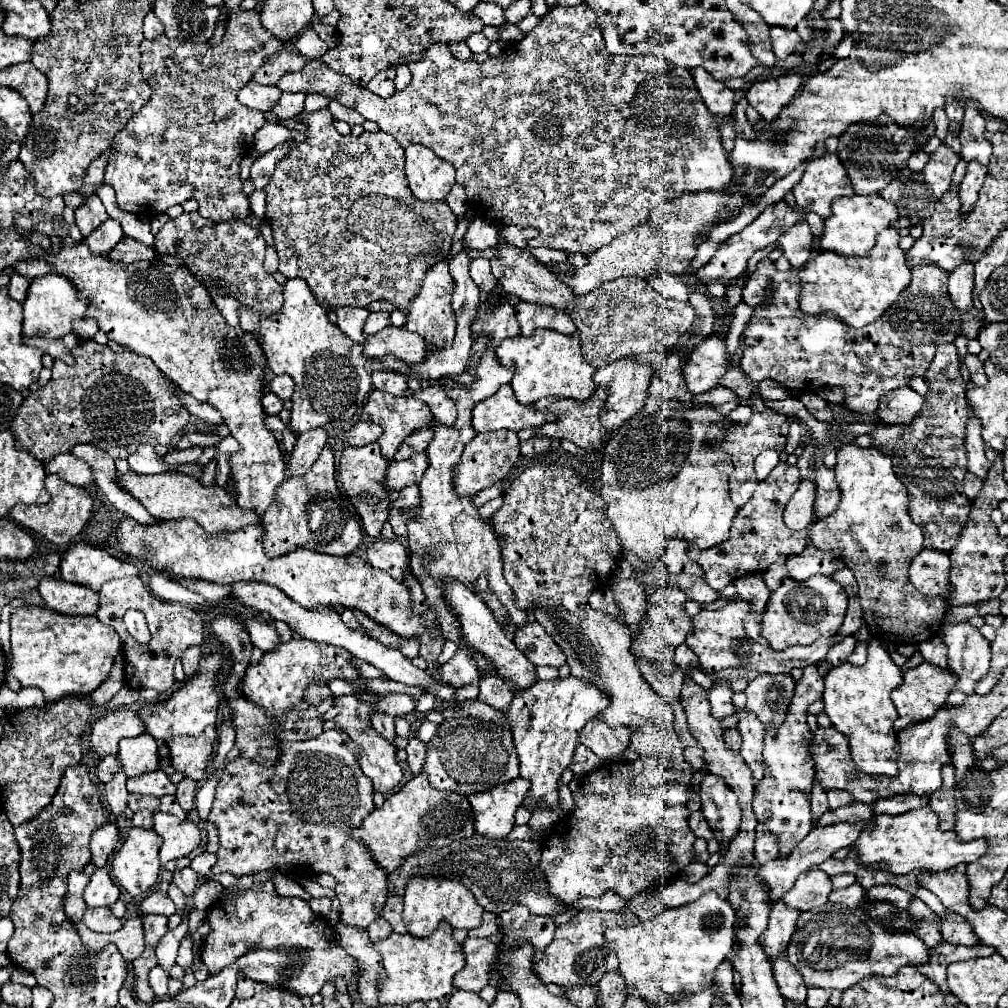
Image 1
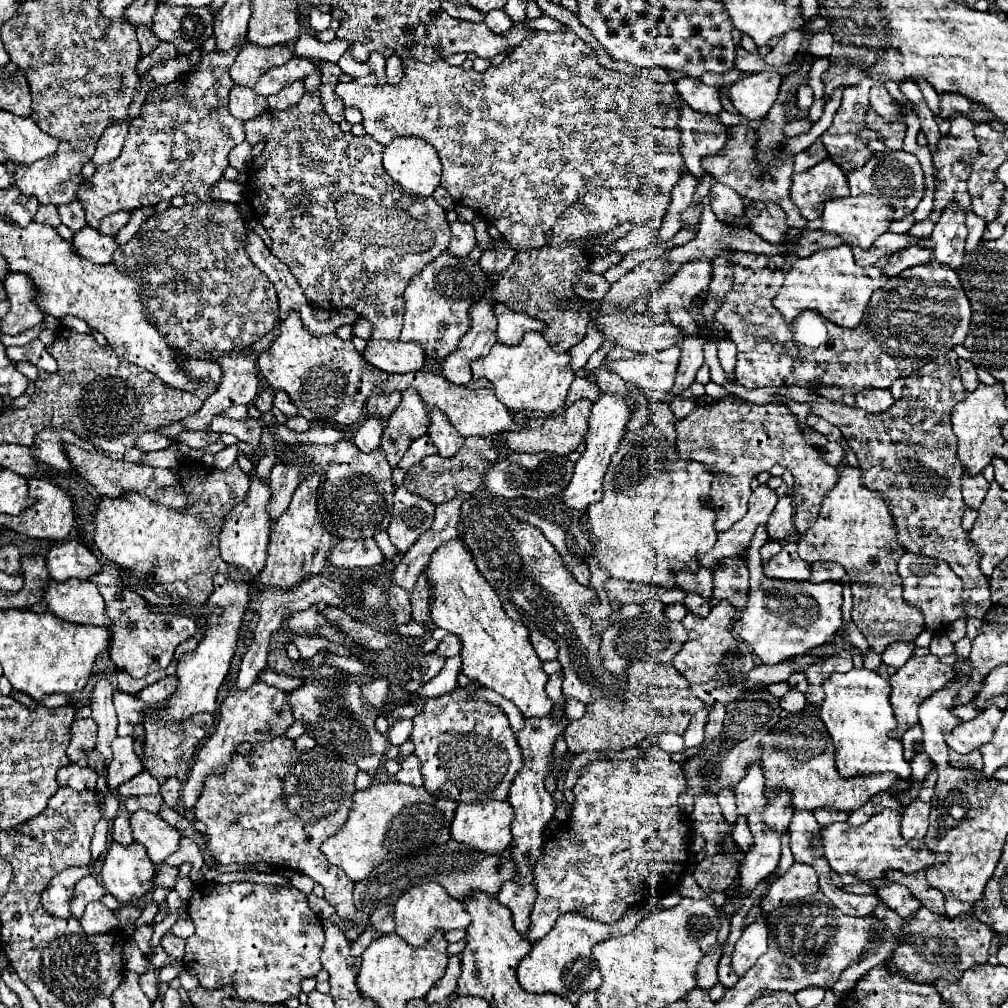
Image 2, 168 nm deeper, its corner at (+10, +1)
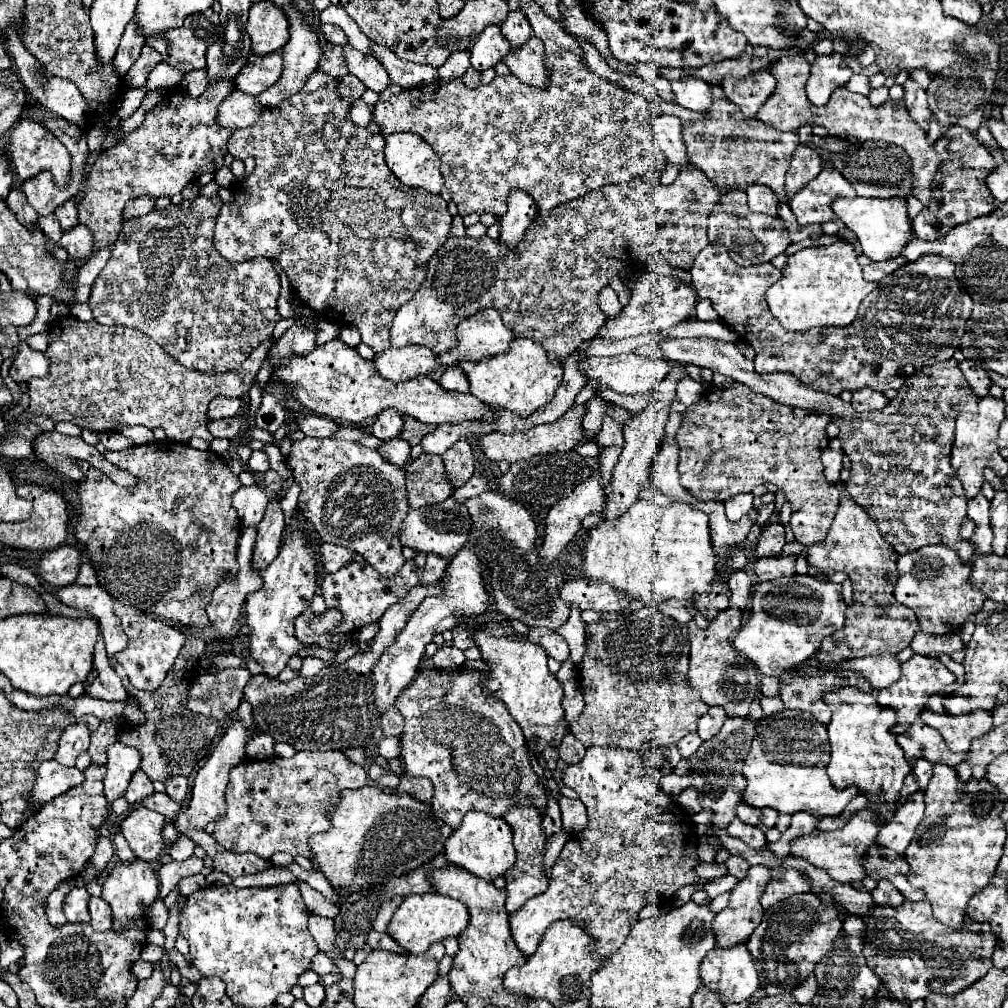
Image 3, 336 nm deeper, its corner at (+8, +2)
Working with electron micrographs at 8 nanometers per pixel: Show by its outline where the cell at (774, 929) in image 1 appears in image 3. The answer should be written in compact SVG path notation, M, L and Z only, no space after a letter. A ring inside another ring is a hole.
M744 943L730 947L730 949L720 949L716 947L714 951L710 951L710 955L706 955L706 959L702 961L700 967L700 979L702 985L712 989L722 1005L728 1003L740 1003L746 1001L750 995L754 995L760 989L760 979L758 979L758 971L754 967L754 961L746 949Z

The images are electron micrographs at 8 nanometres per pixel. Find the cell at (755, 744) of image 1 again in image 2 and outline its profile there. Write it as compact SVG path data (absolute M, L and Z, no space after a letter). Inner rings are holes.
M754 762L746 768L746 776L736 784L736 806L740 816L748 816L750 812L758 812L766 806L764 796L764 774L760 762Z

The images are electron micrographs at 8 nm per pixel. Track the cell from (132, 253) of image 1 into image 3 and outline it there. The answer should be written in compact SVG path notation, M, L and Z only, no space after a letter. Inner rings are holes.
M76 225L70 231L62 233L62 237L58 241L58 247L66 249L72 259L82 261L82 259L90 257L90 253L92 253L92 241L94 241L92 233L84 225Z

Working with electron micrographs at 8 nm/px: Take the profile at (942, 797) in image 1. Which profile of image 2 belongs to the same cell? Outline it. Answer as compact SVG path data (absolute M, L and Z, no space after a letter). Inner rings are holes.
M912 802L904 808L902 816L902 836L906 840L922 840L928 832L928 818L930 818L930 802Z

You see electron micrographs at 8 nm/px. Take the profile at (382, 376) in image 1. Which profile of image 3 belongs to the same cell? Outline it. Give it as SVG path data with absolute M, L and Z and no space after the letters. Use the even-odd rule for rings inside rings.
M388 409L388 411L382 411L382 415L376 417L376 423L372 427L372 435L378 437L380 441L388 441L388 439L400 437L402 427L404 427L402 417L396 411Z

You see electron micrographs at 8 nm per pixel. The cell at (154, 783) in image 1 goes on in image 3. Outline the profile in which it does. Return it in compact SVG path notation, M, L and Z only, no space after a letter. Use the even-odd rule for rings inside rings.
M136 771L136 775L130 779L130 785L128 785L128 791L126 791L126 799L130 805L136 805L136 803L142 803L146 797L150 797L154 793L154 787L152 787L152 781L146 777L144 771Z

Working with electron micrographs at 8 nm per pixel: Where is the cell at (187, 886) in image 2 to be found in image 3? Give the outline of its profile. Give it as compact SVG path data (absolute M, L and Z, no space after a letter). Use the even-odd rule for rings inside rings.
M240 721L232 723L232 727L226 731L226 735L220 739L220 743L214 747L214 751L210 753L210 757L206 759L204 767L200 767L200 771L194 777L194 787L192 787L192 797L190 803L186 807L186 811L180 811L176 817L176 829L178 829L178 837L176 841L170 845L170 857L174 861L186 861L192 853L196 843L186 835L186 831L190 829L206 829L208 823L222 819L222 815L226 813L226 803L224 803L224 791L226 791L226 783L228 783L228 773L232 767L236 767L238 763L242 763L246 759L246 743L258 735L258 729L248 731Z

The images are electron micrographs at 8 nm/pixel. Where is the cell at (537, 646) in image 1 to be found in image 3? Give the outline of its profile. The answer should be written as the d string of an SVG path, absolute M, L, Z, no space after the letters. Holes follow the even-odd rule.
M532 627L530 633L528 633L528 639L534 641L536 645L540 645L548 657L554 657L556 661L564 663L568 657L570 657L570 649L568 649L568 643L564 641L562 635L558 635L556 631L552 629L546 629L546 627Z

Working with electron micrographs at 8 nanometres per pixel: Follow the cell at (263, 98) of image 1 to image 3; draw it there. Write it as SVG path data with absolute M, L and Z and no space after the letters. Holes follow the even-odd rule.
M234 89L222 103L218 111L218 125L236 131L242 127L250 127L258 121L262 113L262 107L252 95L246 95L238 89Z

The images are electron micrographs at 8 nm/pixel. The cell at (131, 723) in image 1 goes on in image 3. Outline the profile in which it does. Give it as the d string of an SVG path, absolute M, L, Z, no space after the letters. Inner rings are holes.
M74 723L70 725L62 737L60 737L60 745L58 751L54 755L54 759L64 765L64 767L74 767L74 761L80 753L84 753L90 745L90 731L86 725L82 723Z

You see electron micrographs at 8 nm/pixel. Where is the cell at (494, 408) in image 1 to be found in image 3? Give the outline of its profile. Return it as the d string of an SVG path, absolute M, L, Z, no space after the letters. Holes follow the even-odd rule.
M340 339L328 341L324 347L314 349L306 357L290 357L276 371L284 385L294 385L294 397L312 413L334 419L360 423L368 417L376 417L386 409L394 409L400 415L410 415L422 423L460 423L468 419L490 419L492 411L488 405L478 401L470 393L454 393L442 389L430 377L416 377L406 383L392 383L378 375L372 361L358 355L356 349L348 347Z

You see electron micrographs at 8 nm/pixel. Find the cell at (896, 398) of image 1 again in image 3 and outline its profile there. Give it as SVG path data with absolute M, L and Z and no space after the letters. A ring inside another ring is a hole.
M864 387L864 389L858 389L852 393L850 403L856 411L876 411L876 409L882 409L888 403L888 399L882 393Z

